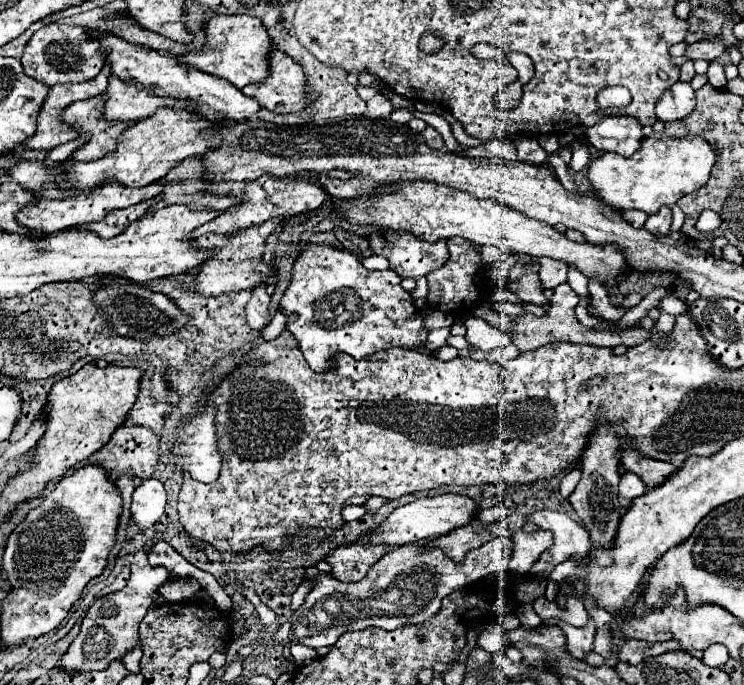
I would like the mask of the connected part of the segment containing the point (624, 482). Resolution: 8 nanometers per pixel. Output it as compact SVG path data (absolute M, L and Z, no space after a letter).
M624 473L620 479L620 487L618 487L618 499L622 507L630 507L632 499L642 495L646 491L646 483L642 483L642 479L638 479L638 475L634 473Z

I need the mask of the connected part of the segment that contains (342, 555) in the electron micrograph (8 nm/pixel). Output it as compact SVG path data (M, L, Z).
M364 539L346 547L334 549L326 561L332 567L332 575L340 581L360 581L366 577L370 567L388 551L384 545L368 545Z

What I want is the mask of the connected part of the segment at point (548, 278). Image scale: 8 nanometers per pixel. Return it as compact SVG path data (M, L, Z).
M549 257L539 258L538 262L540 264L538 275L543 290L553 290L567 281L568 265L566 263Z

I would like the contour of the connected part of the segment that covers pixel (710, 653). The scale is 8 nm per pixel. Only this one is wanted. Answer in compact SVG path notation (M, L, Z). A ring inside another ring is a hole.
M710 645L706 651L704 651L704 657L702 661L708 665L708 667L722 667L726 661L728 661L728 651L726 647L722 645Z

